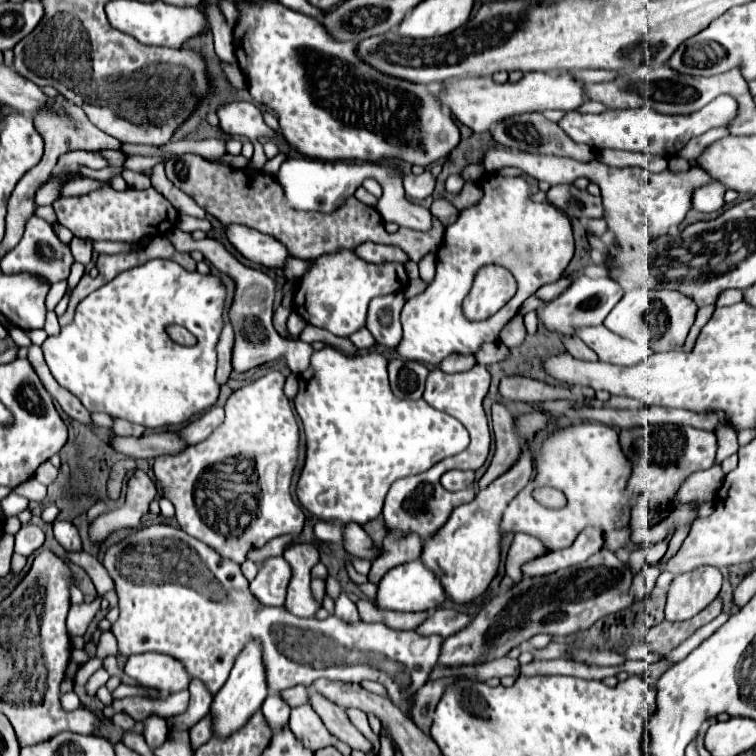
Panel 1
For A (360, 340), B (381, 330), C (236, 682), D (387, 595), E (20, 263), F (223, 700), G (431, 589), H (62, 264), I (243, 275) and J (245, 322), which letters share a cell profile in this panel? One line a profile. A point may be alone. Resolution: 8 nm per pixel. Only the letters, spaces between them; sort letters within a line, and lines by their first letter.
A
B
C F
D G
E H
I J

